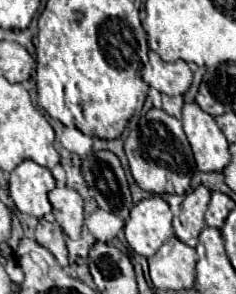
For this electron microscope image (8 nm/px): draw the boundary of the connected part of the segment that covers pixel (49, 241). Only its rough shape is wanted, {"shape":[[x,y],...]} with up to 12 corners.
{"shape":[[40,219],[36,241],[62,267],[68,267],[64,231],[58,223]]}

